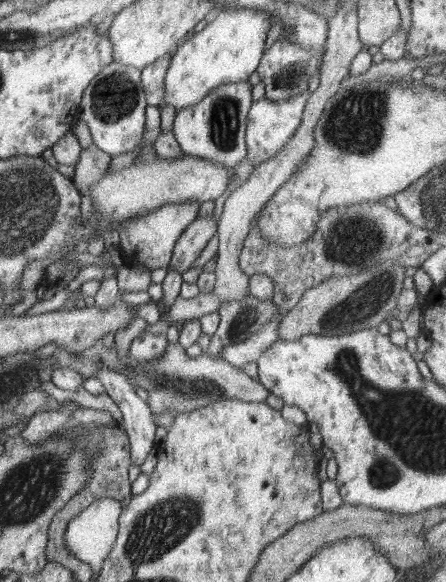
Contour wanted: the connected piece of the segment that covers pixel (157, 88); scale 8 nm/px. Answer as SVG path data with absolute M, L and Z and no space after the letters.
M173 53L166 55L147 65L141 72L141 80L146 94L148 106L159 107L164 105L164 80L170 68Z

